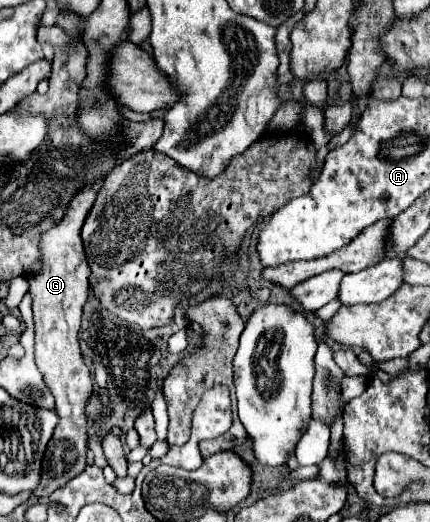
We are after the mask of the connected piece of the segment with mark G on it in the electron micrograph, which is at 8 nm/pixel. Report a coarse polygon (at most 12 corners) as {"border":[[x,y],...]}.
{"border":[[82,189],[40,237],[28,275],[36,365],[60,417],[46,497],[86,467],[92,375],[80,353],[90,267],[80,229]]}

